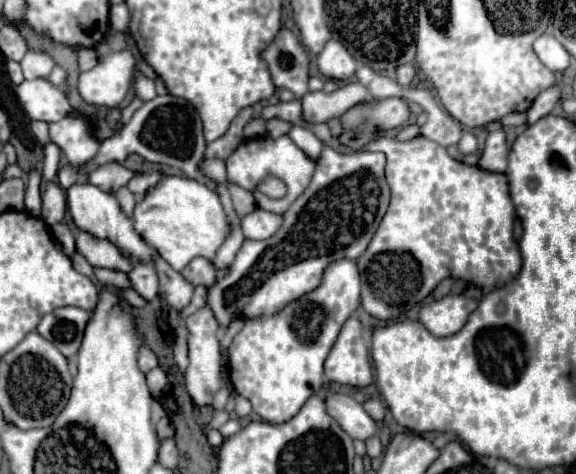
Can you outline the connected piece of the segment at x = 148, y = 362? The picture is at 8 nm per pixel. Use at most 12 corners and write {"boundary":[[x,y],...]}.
{"boundary":[[148,346],[140,348],[138,366],[142,372],[150,372],[158,366],[156,354]]}

